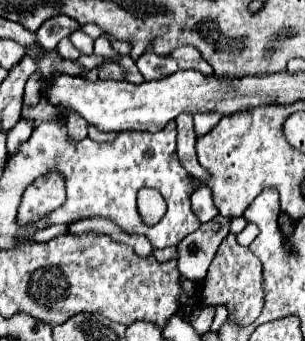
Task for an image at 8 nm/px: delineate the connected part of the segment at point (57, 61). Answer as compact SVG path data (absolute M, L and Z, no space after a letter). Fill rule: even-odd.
M48 51L40 59L40 69L48 77L52 73L68 73L68 75L82 75L82 67L78 61L66 61L56 51Z

